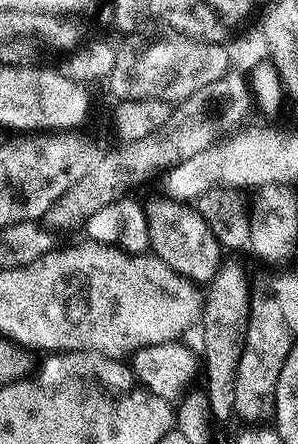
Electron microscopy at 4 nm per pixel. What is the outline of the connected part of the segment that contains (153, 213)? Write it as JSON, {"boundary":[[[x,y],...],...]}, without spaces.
{"boundary":[[[169,196],[152,198],[149,202],[145,201],[143,207],[148,221],[148,244],[151,253],[191,282],[211,282],[222,261],[222,247],[197,210],[187,201]]]}

